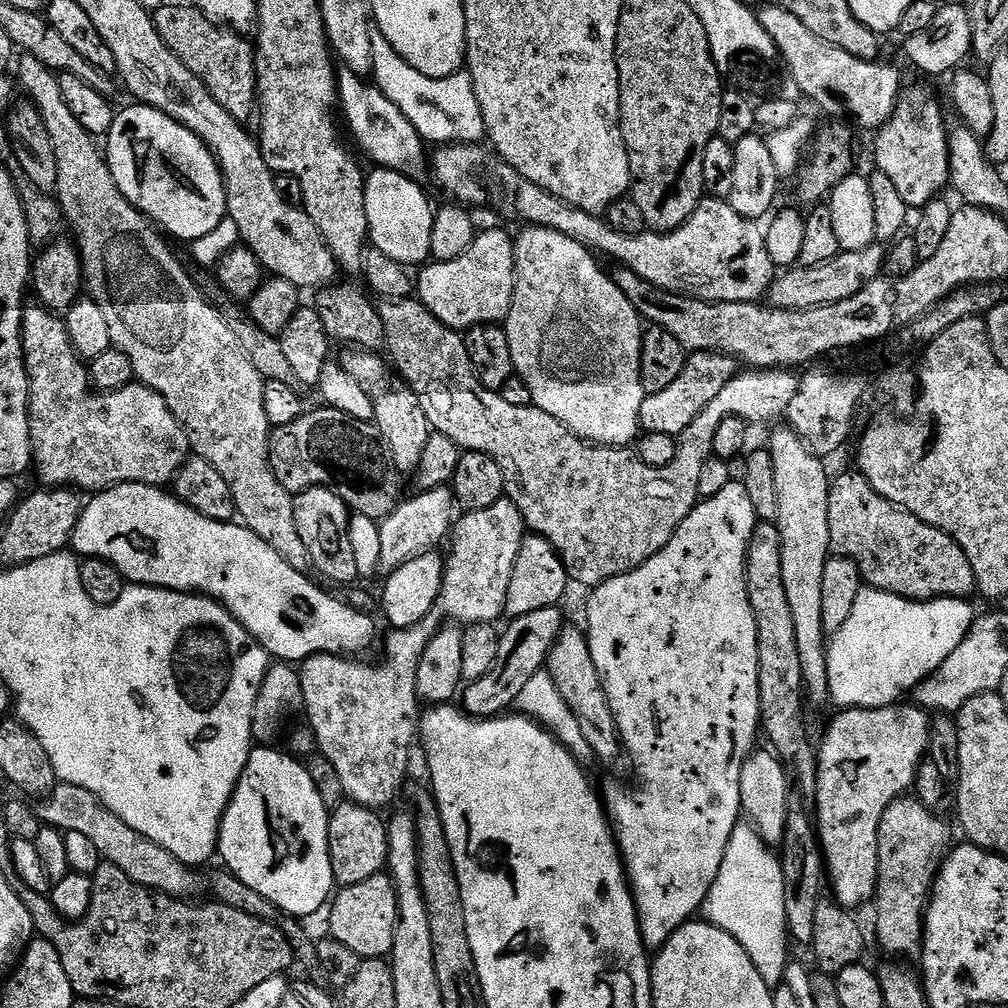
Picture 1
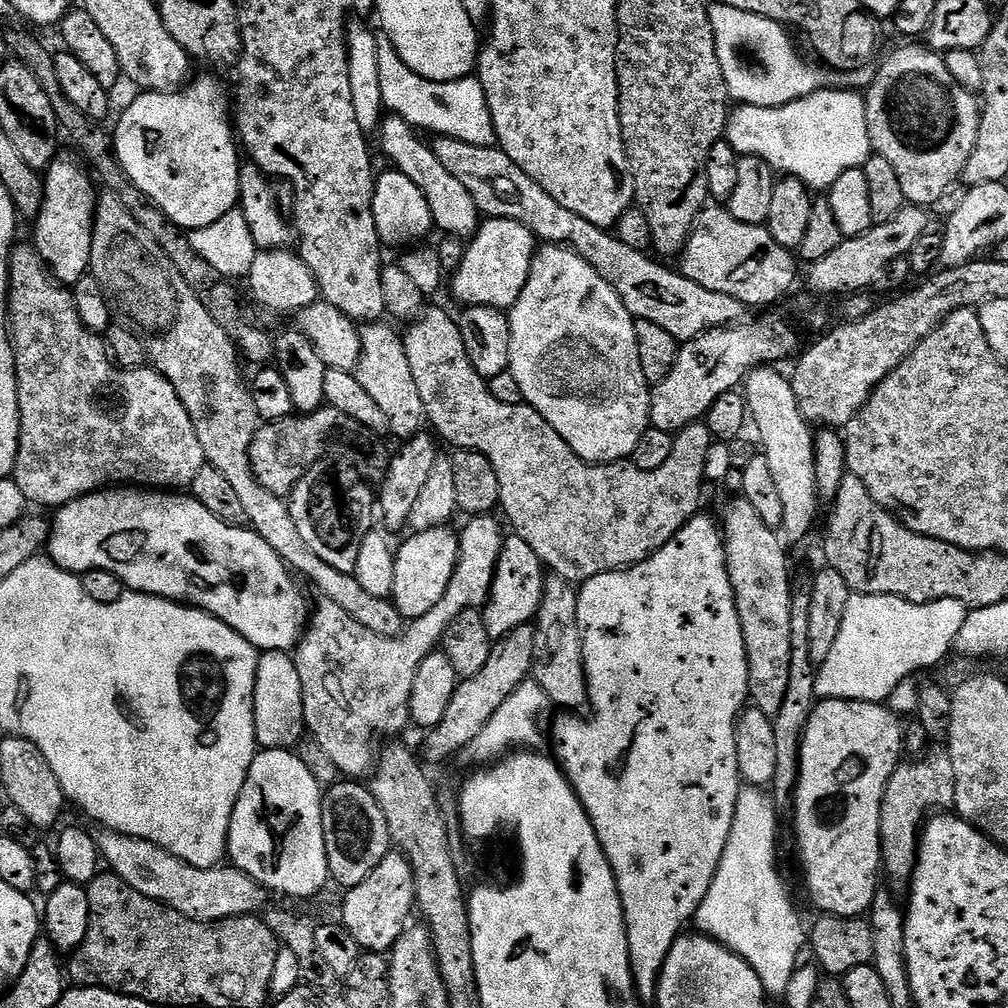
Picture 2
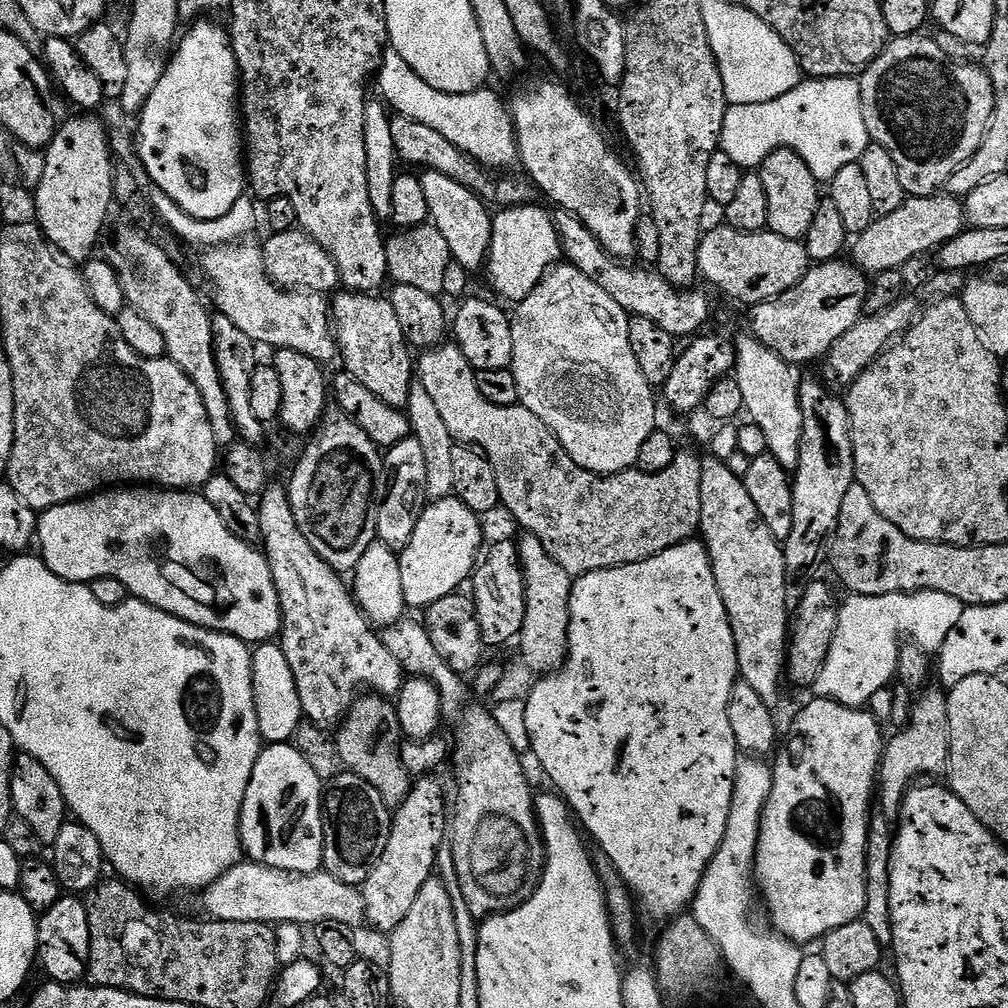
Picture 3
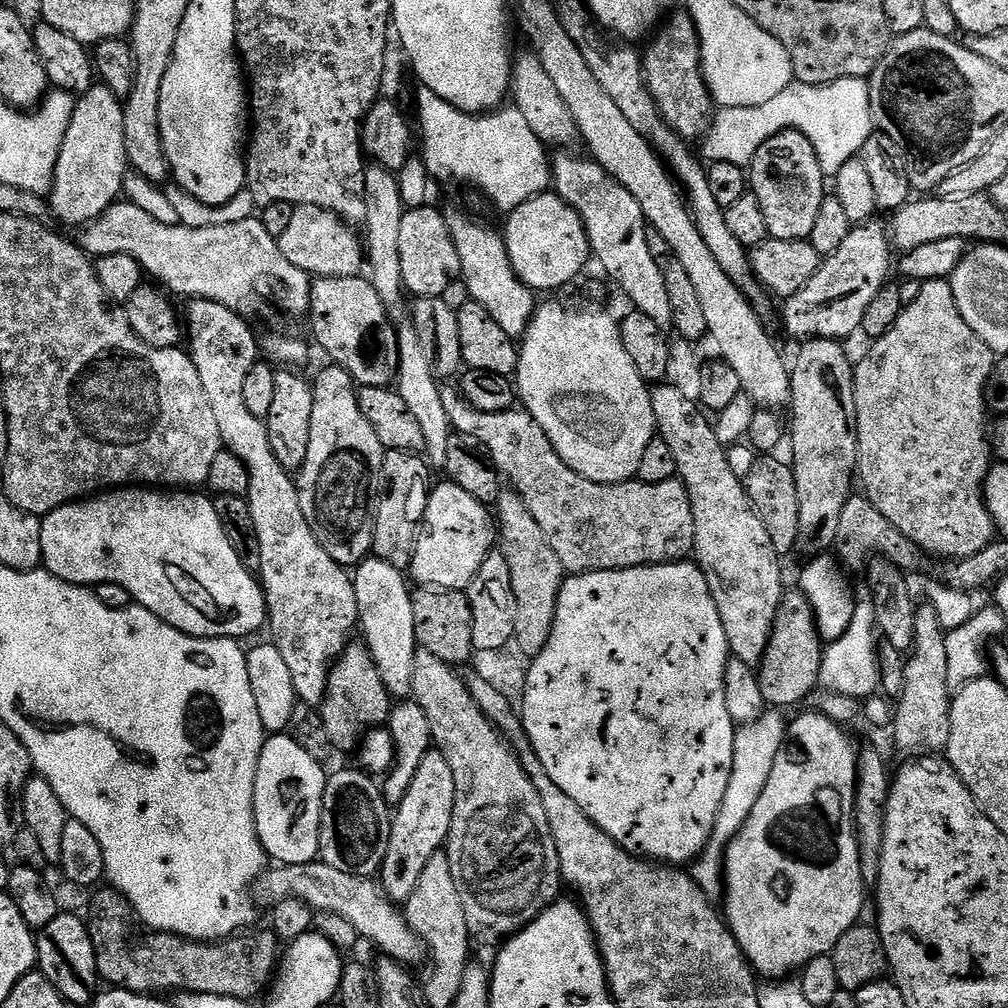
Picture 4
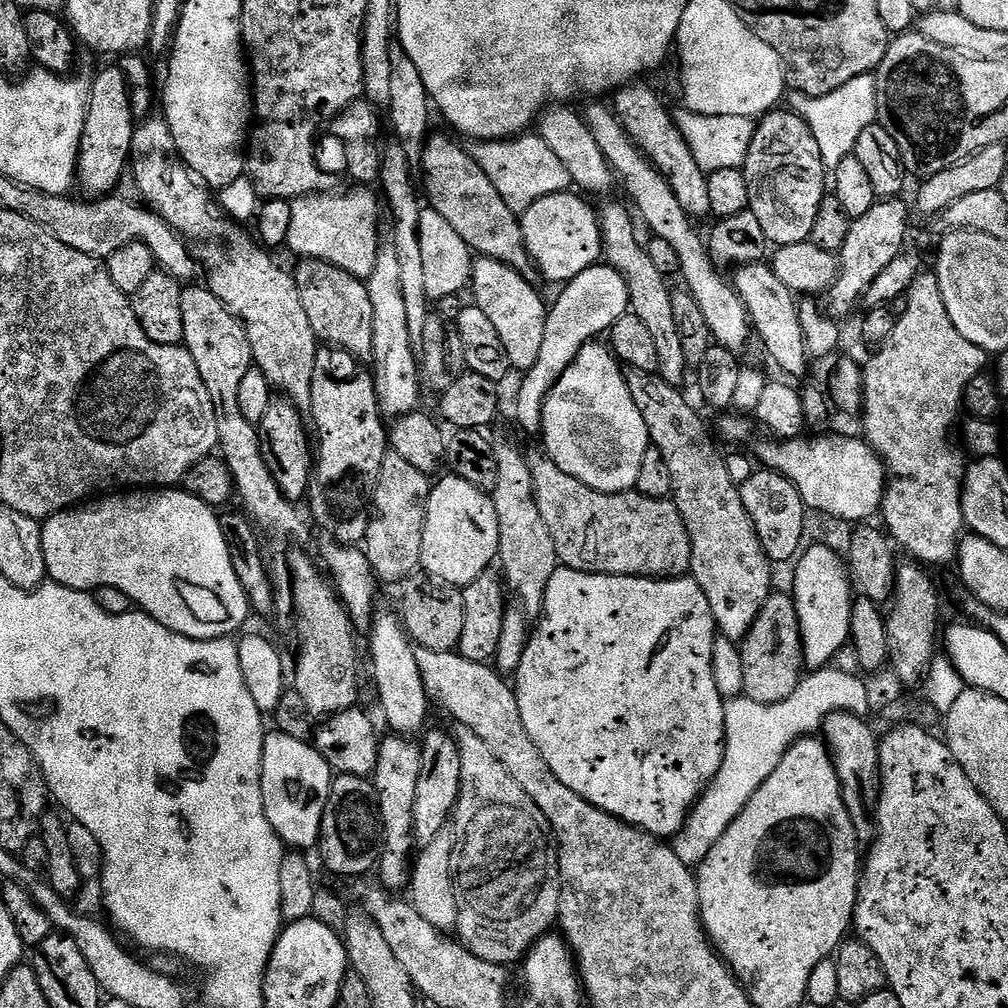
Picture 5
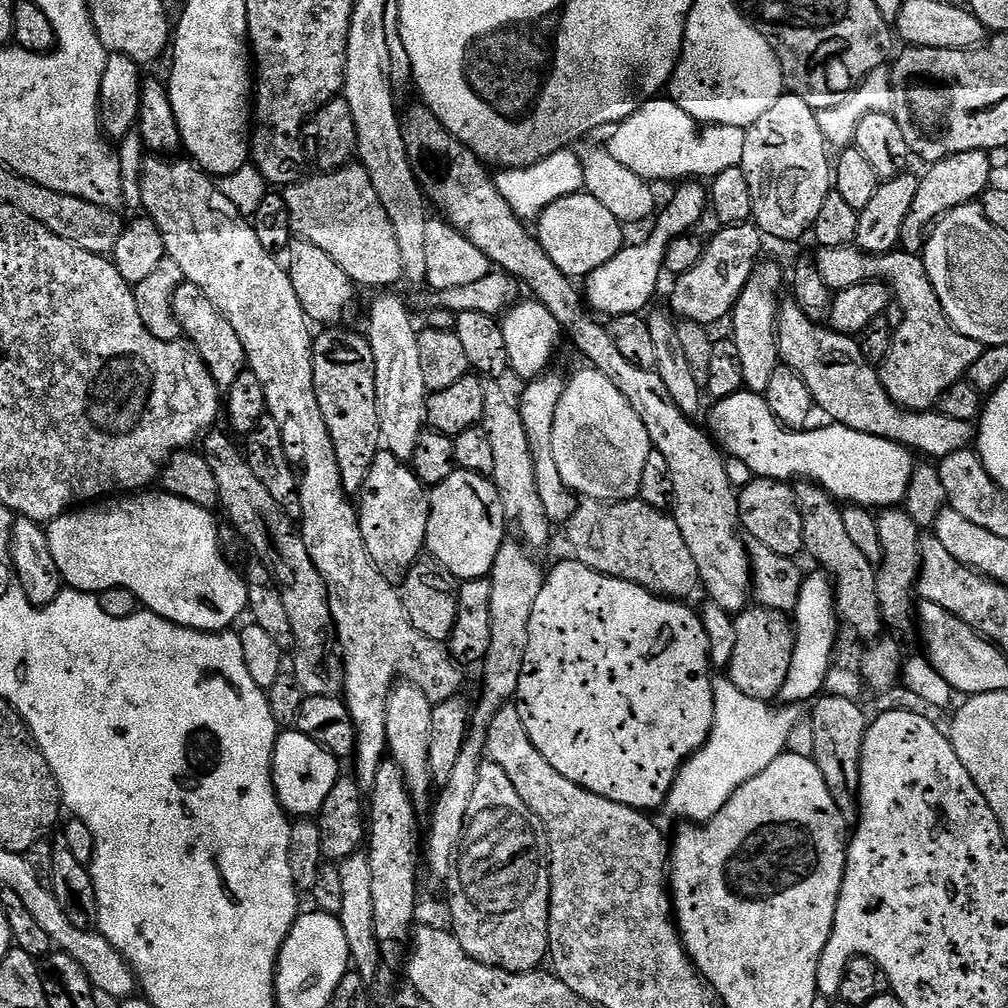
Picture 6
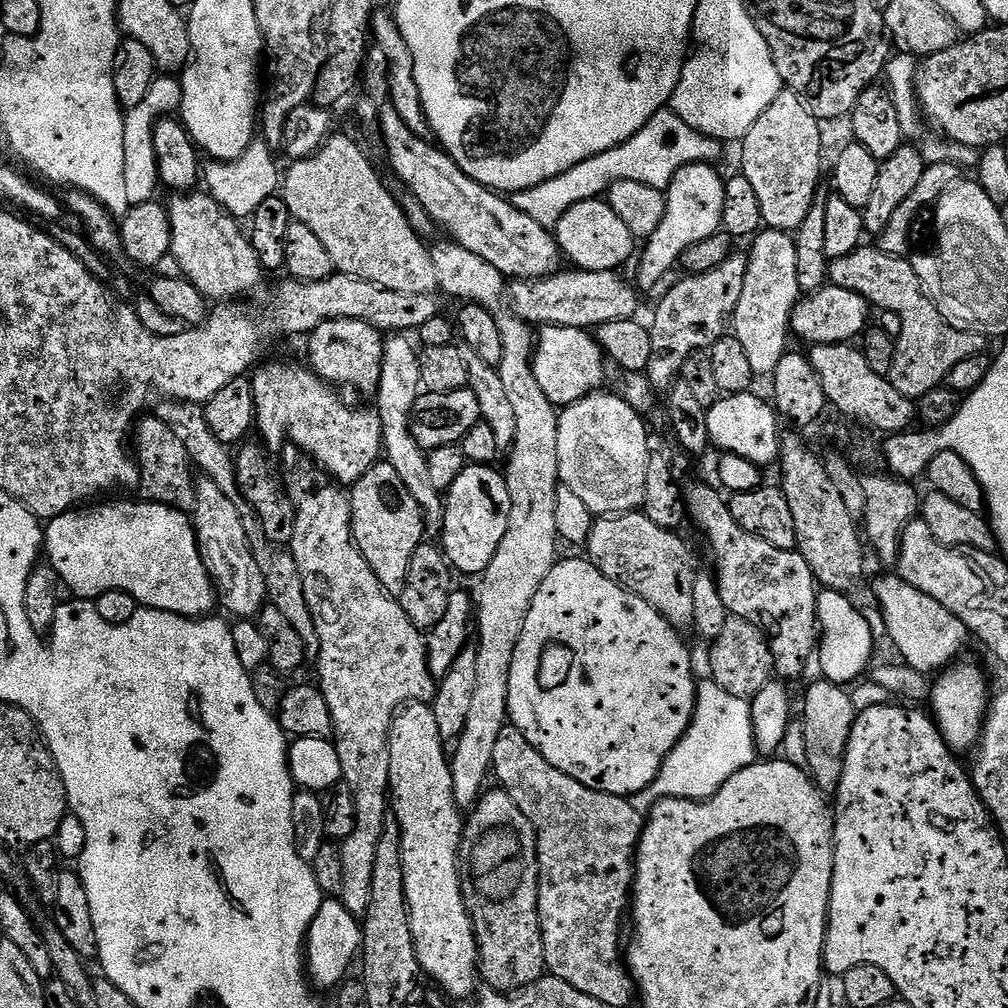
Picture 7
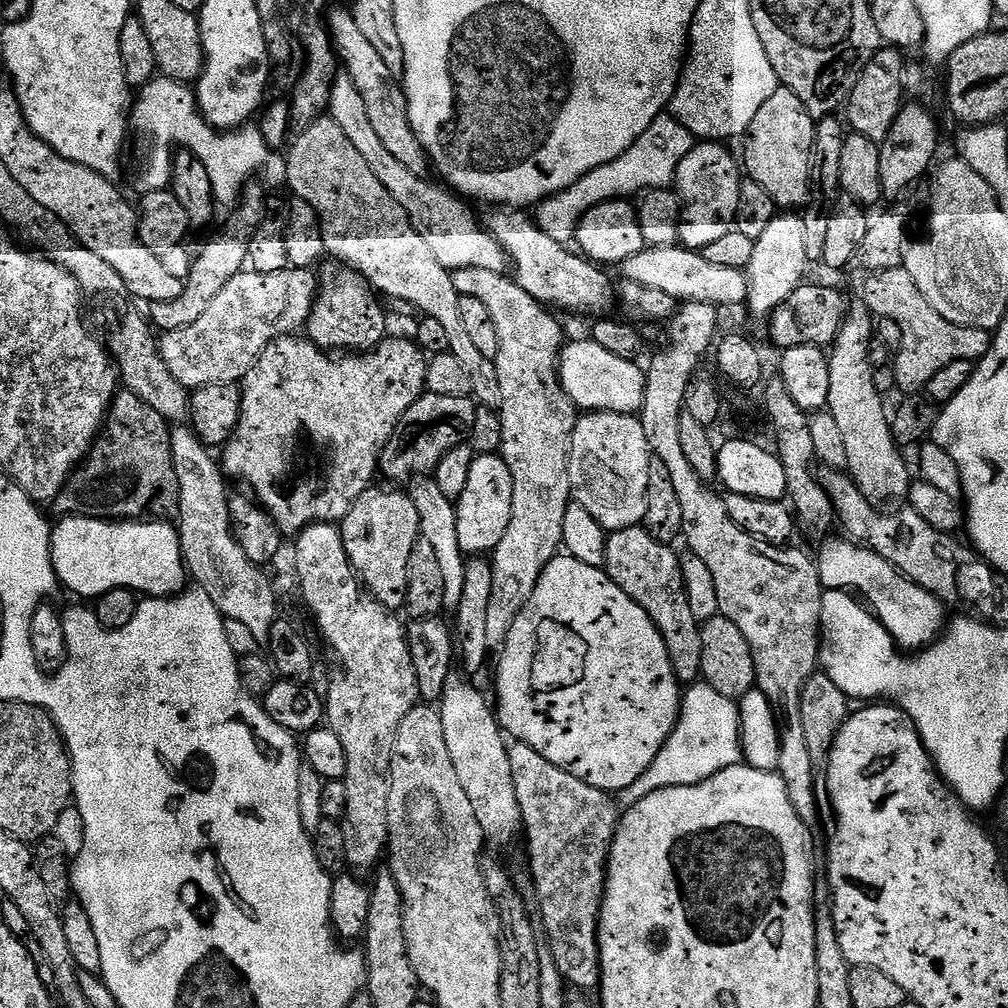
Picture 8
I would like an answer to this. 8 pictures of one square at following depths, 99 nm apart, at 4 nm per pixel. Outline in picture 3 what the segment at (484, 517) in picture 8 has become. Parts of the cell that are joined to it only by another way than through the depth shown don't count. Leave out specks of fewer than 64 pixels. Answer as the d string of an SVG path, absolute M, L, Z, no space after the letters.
M455 498L431 501L417 516L414 534L399 553L402 594L409 609L427 610L438 598L451 596L469 583L486 544L480 520L477 513Z

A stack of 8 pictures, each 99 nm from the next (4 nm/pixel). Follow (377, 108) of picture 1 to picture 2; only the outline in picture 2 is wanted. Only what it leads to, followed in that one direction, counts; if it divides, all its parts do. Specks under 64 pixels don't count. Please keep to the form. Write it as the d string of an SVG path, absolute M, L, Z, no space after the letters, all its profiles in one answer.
M388 114L380 121L378 137L380 136L380 148L392 159L391 167L397 172L406 174L418 190L426 198L430 206L433 225L441 228L444 234L452 238L471 238L475 236L476 229L482 223L482 217L478 206L474 206L474 198L458 178L450 175L450 170L438 162L438 154L434 154L431 143L419 140L417 129L406 123L401 116Z

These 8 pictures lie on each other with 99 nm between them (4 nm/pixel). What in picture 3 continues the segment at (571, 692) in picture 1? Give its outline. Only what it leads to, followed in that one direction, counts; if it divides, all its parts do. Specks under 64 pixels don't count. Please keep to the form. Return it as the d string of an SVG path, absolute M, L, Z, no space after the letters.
M524 534L518 540L516 549L520 555L520 569L526 582L526 618L522 618L522 630L518 637L520 660L537 677L543 678L558 672L568 656L568 635L570 634L570 594L573 576L550 554L538 538Z

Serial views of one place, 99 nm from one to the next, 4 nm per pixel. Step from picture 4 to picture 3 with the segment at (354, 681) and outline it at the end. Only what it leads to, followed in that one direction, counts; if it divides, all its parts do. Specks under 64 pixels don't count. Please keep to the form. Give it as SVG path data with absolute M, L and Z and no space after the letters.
M375 694L361 695L353 702L352 708L344 715L343 720L340 721L335 729L334 739L338 746L341 765L347 771L353 772L358 778L370 782L370 786L374 786L374 790L378 790L378 794L382 794L382 802L390 810L399 808L402 801L406 798L406 794L412 789L414 780L413 777L408 775L408 768L400 756L402 733L395 703Z

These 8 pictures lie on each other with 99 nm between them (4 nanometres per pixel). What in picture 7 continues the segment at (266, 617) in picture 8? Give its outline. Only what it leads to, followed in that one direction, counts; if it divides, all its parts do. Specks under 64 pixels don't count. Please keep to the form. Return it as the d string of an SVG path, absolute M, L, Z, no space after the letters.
M200 478L196 480L196 505L192 508L190 519L196 530L202 562L212 580L212 587L216 589L219 607L224 607L232 618L259 617L269 603L266 578L262 570L258 570L258 562L254 562L238 506L234 506L234 502L230 502L230 498L214 486L214 482Z

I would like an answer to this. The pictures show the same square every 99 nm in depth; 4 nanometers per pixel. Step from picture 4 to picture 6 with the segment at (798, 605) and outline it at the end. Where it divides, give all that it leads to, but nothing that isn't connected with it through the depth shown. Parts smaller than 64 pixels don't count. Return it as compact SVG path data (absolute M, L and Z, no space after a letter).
M749 606L735 617L736 633L734 634L734 658L730 658L726 669L727 679L742 690L750 698L758 698L765 702L772 702L777 699L782 690L782 685L786 683L786 674L790 674L790 658L794 658L794 642L796 634L794 624L787 615L774 612L770 608L759 606Z

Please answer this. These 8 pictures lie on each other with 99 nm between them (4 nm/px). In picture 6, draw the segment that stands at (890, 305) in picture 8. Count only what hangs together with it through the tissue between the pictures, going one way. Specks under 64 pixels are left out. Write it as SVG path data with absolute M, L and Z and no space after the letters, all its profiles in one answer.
M855 246L820 248L814 267L822 282L833 290L849 288L867 280L879 280L892 290L895 303L902 306L906 318L894 329L892 345L884 363L879 365L880 381L890 398L910 412L927 412L939 405L942 394L967 377L970 366L982 354L985 345L966 338L946 318L942 302L926 274L923 255L897 250L871 256Z

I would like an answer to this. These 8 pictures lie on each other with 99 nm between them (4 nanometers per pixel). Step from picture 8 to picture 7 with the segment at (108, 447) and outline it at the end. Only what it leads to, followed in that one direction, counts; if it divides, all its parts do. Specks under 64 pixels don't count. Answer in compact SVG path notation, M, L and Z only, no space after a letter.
M155 414L145 415L134 428L134 452L140 466L138 492L144 495L141 497L154 504L165 504L180 512L191 513L196 505L196 480L192 476L194 465L174 430L170 430L170 426Z

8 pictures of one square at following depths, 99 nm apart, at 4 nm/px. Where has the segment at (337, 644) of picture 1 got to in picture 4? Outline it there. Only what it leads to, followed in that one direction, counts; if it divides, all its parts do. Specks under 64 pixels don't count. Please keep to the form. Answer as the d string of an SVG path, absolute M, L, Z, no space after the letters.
M125 486L119 490L104 490L91 498L81 498L71 504L63 504L43 517L40 522L42 530L42 564L50 575L64 580L67 584L95 586L98 584L117 584L122 586L132 596L139 607L150 610L162 622L174 626L174 630L185 632L188 636L203 636L205 638L241 638L265 627L268 619L268 607L264 601L263 587L255 575L248 573L245 561L230 546L230 538L226 538L226 530L218 518L218 510L211 499L195 496L192 490L153 490L148 486Z

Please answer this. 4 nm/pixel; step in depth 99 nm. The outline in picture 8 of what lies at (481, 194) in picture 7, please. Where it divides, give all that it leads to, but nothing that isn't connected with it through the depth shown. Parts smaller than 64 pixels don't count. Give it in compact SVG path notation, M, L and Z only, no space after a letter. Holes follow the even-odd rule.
M347 7L334 8L327 13L328 33L331 34L332 44L335 45L336 53L342 61L343 71L352 79L354 87L358 89L358 95L364 100L368 117L374 125L378 139L381 140L382 146L386 146L386 151L390 155L398 158L402 166L406 166L406 170L414 170L414 174L424 176L429 171L430 165L425 149L420 147L415 134L412 133L408 117L408 99L401 81L394 74L390 74L386 61L358 30L358 22L354 22L351 11ZM527 211L493 212L496 213L486 220L486 227L507 254L516 284L522 286L530 298L552 310L561 308L564 312L577 312L580 316L592 316L591 318L607 317L611 313L608 311L617 307L617 285L614 280L612 284L601 265L585 258L567 244L554 242L554 238L540 229Z

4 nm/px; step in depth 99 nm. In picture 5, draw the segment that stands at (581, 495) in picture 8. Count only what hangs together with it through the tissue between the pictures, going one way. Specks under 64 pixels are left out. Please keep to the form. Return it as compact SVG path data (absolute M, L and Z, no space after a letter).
M600 342L585 344L574 362L556 379L556 385L544 399L542 448L558 470L578 478L578 482L596 492L631 492L638 482L638 473L642 471L642 458L646 458L650 446L648 427L646 418L642 418L642 410L634 406L625 369L605 345L604 348Z

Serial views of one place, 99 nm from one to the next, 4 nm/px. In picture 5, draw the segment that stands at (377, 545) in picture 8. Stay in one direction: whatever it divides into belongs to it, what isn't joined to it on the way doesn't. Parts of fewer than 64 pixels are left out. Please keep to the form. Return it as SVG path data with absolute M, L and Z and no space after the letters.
M385 455L376 479L376 489L372 492L368 529L362 545L373 573L383 583L385 580L388 584L399 585L420 568L424 506L428 503L429 491L429 473L414 470L414 466L410 466L410 462L405 462L400 456Z

